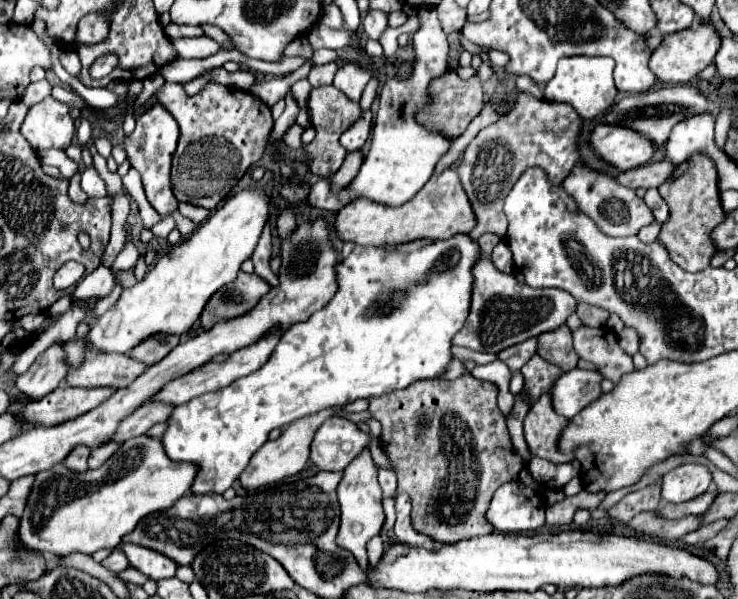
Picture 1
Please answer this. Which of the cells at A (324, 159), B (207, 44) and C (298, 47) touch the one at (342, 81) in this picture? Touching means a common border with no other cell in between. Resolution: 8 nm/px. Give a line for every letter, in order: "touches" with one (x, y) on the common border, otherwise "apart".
A: touches (344, 94)
B: apart
C: apart

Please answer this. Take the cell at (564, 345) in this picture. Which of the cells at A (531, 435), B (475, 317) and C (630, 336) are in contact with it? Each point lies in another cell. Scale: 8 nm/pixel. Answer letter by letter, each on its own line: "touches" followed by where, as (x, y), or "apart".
A: apart
B: touches (551, 330)
C: apart

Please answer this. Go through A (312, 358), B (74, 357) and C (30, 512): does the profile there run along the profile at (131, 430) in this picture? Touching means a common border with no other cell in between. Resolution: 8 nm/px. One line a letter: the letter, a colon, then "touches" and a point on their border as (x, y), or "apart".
A: touches (171, 414)
B: apart
C: touches (133, 436)

